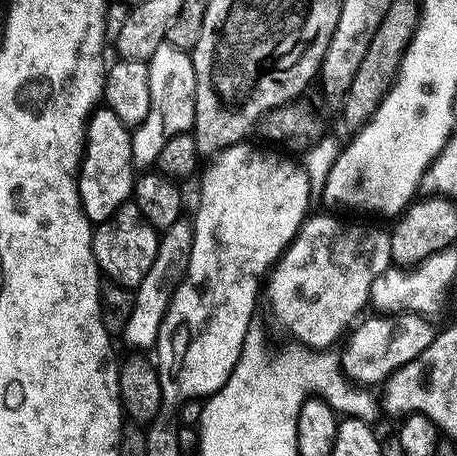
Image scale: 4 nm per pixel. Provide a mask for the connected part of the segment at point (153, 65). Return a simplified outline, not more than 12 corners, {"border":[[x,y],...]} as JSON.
{"border":[[164,43],[147,62],[149,115],[131,135],[136,166],[154,166],[195,127],[188,50]]}

